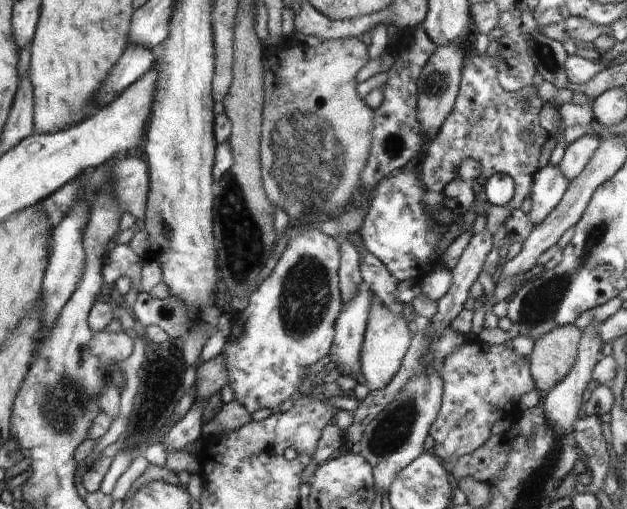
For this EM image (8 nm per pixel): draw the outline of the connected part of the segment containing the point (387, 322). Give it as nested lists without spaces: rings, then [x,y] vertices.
[[[371,294],[369,316],[361,348],[361,372],[369,390],[379,390],[389,385],[402,368],[403,356],[409,352],[409,342],[413,339],[407,332],[407,324],[402,316],[382,304],[382,300]]]

